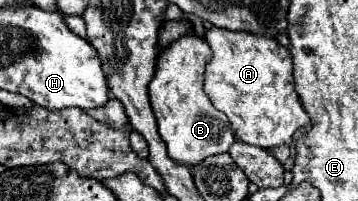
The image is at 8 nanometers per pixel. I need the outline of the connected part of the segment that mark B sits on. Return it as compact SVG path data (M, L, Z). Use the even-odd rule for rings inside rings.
M181 36L169 48L159 52L157 70L149 84L149 96L157 118L159 136L167 144L169 156L185 166L197 166L209 156L223 154L235 142L235 134L229 128L227 116L213 108L203 90L205 66L209 60L211 50L203 38Z

